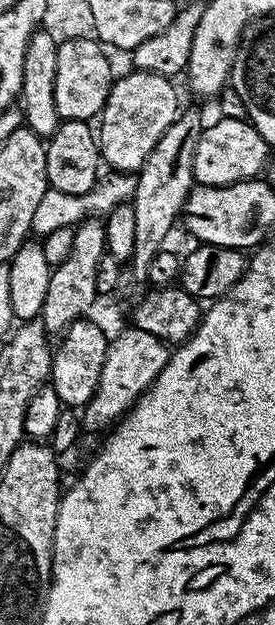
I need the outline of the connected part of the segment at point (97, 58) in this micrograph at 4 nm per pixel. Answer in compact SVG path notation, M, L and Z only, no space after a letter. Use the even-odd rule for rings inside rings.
M77 37L59 44L54 102L62 121L93 122L101 114L112 84L110 61L105 52L107 50L94 37Z

